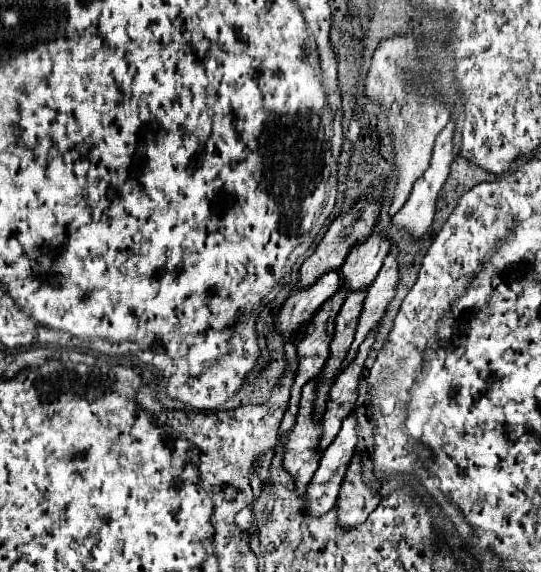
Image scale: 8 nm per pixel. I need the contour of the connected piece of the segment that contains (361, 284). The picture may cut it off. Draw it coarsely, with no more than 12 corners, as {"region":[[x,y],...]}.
{"region":[[379,228],[351,248],[341,266],[349,292],[367,288],[379,274],[391,240]]}

